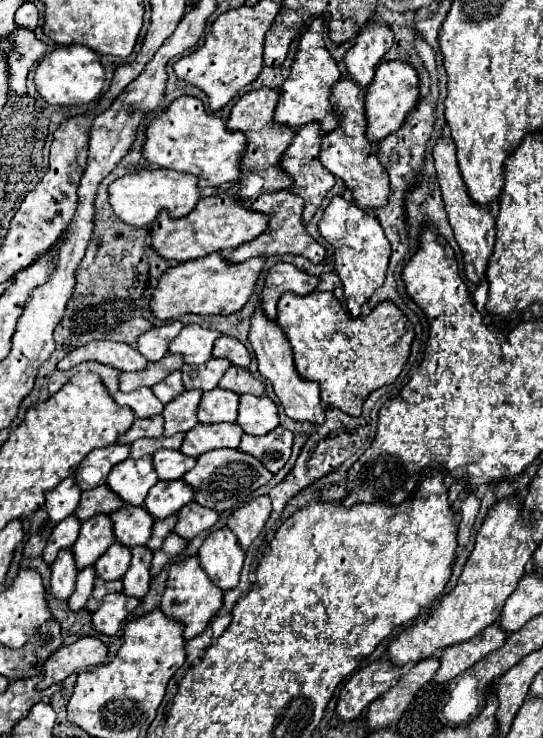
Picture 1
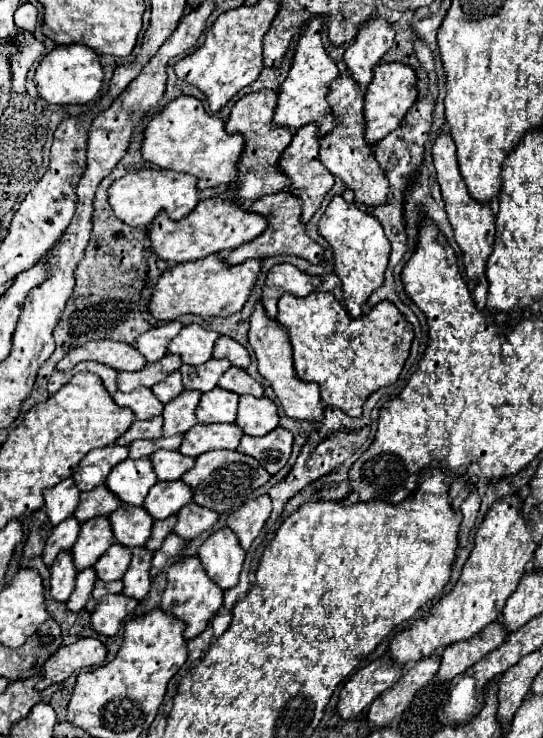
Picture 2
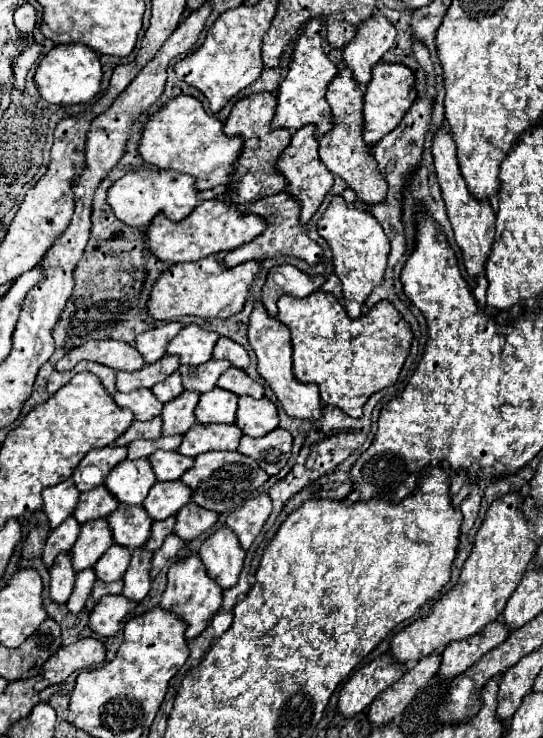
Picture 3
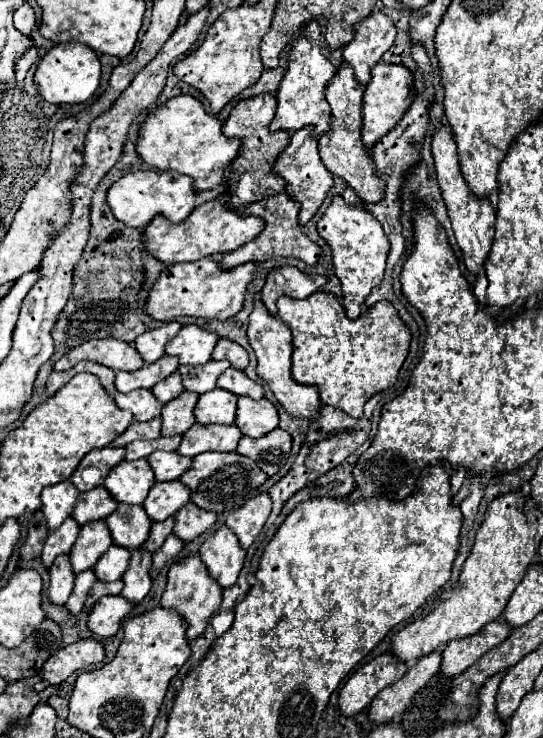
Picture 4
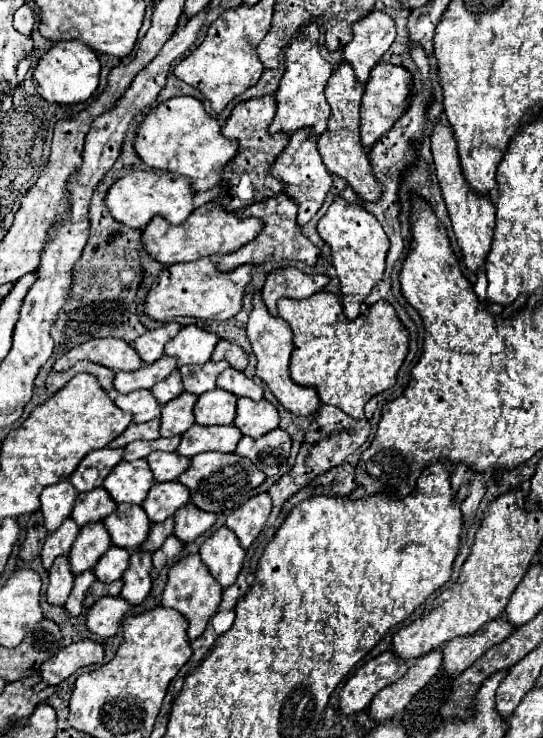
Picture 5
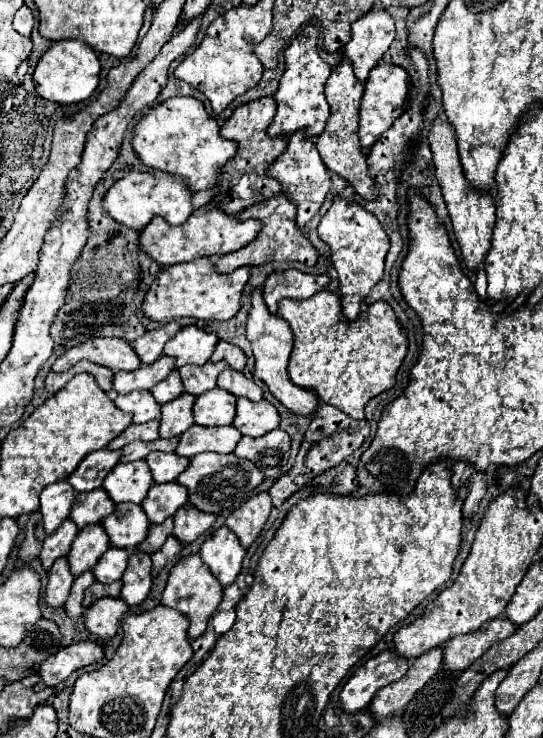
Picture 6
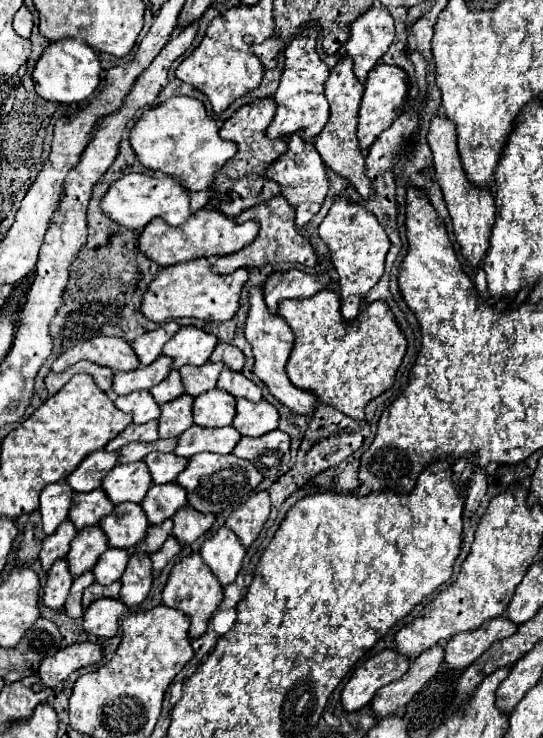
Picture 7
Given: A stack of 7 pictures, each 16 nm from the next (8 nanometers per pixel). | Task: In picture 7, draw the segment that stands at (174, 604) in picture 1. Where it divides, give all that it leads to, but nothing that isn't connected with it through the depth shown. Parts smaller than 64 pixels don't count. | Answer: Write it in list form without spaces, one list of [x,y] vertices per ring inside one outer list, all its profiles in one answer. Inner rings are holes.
[[[190,554],[182,558],[178,564],[174,564],[166,588],[162,592],[162,604],[184,612],[190,618],[190,630],[188,630],[190,638],[198,638],[206,632],[206,626],[212,614],[218,610],[220,602],[222,602],[222,586],[216,580],[216,576],[212,576],[210,568],[204,564],[200,554]]]

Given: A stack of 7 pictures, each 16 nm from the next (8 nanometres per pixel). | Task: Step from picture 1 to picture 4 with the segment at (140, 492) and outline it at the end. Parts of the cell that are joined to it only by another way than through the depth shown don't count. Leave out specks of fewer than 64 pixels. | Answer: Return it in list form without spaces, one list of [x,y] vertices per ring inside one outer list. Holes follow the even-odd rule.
[[[140,458],[140,460],[134,460],[134,462],[122,460],[122,462],[116,464],[116,466],[112,468],[112,472],[106,476],[104,488],[106,488],[118,502],[142,504],[144,498],[146,498],[146,494],[148,494],[148,490],[154,486],[154,482],[156,482],[156,480],[154,480],[154,472],[152,472],[152,468],[150,468],[150,464],[148,464],[146,458]]]

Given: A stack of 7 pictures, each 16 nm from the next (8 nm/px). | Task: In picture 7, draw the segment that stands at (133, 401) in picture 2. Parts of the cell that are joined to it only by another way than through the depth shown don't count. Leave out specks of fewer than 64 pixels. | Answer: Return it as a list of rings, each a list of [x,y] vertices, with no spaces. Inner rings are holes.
[[[138,390],[126,396],[116,398],[116,406],[122,412],[130,412],[134,416],[136,424],[144,424],[150,420],[156,420],[160,416],[160,406],[156,404],[154,396],[148,390]]]

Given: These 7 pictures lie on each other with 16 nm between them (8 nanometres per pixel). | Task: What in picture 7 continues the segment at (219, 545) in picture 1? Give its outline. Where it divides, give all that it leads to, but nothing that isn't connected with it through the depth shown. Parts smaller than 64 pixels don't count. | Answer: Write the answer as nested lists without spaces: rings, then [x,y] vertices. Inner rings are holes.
[[[226,526],[218,528],[216,534],[208,538],[200,548],[202,560],[210,566],[212,574],[218,578],[222,586],[228,586],[236,580],[242,568],[244,554],[246,548],[240,544],[238,536]]]

